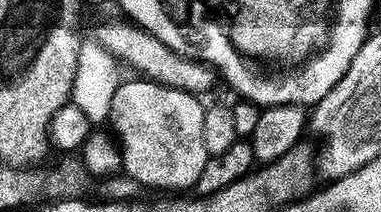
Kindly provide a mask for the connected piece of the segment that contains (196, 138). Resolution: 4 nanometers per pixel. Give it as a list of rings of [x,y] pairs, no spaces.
[[[137,80],[141,82],[122,81],[114,98],[111,100],[108,121],[113,122],[112,133],[117,133],[116,141],[121,151],[121,164],[126,178],[132,178],[138,187],[161,188],[165,192],[185,192],[196,187],[199,172],[203,172],[203,164],[207,164],[209,154],[200,139],[201,116],[203,106],[194,95],[174,92],[167,86],[157,82]]]

